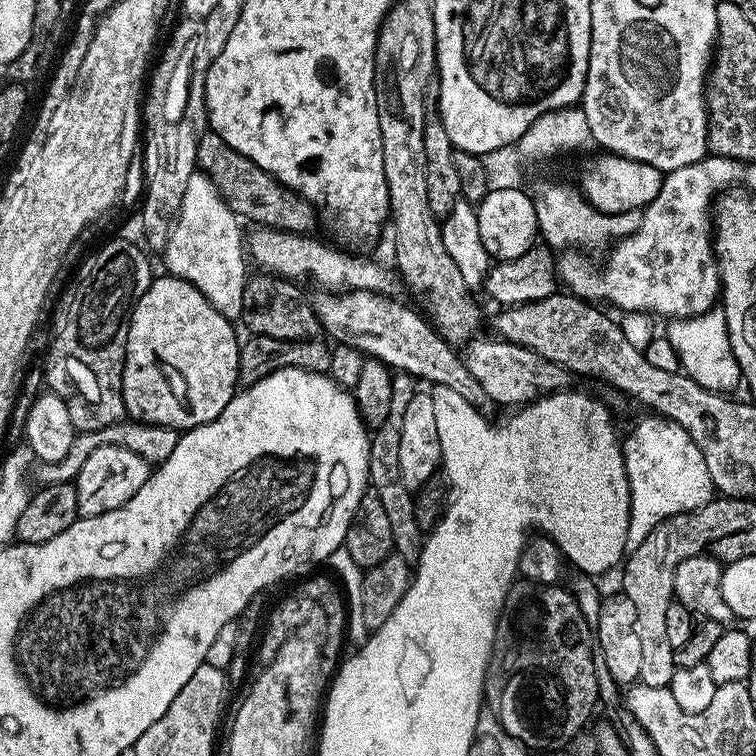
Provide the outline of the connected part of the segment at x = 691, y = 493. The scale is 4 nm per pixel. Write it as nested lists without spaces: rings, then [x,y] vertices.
[[[648,414],[648,417],[642,419],[628,436],[625,435],[621,448],[631,492],[630,525],[627,526],[624,547],[625,553],[630,554],[638,550],[642,546],[643,539],[666,518],[701,508],[715,497],[716,491],[713,482],[710,481],[710,472],[706,468],[706,462],[703,461],[701,450],[673,420]]]

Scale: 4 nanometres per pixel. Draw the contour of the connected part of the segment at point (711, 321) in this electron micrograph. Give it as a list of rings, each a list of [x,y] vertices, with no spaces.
[[[717,306],[697,316],[673,320],[667,326],[668,344],[676,351],[681,364],[679,367],[684,375],[711,392],[732,394],[736,387],[741,387],[738,358],[734,358],[734,350],[730,346],[730,334],[723,307]]]

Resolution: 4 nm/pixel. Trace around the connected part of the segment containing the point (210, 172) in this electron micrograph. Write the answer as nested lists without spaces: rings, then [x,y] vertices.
[[[207,131],[199,142],[197,156],[199,169],[211,178],[218,194],[230,206],[237,217],[253,220],[253,225],[277,228],[280,232],[311,233],[316,224],[317,209],[304,196],[279,184],[262,166],[250,162],[246,154],[238,154],[216,132]]]

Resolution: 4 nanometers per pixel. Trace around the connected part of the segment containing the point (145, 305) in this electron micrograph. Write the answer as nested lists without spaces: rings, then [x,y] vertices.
[[[171,274],[163,275],[164,276],[157,275],[155,279],[153,279],[152,285],[146,290],[146,294],[142,294],[142,298],[134,306],[132,319],[128,321],[126,358],[124,359],[124,369],[122,370],[124,411],[133,421],[142,424],[157,424],[158,426],[166,426],[167,428],[187,430],[214,422],[214,418],[218,418],[218,414],[222,414],[222,410],[226,410],[226,406],[232,401],[233,396],[236,395],[238,391],[238,381],[240,379],[238,358],[240,357],[241,341],[239,339],[236,340],[236,332],[232,329],[235,328],[233,321],[227,320],[195,286],[190,282],[178,279],[177,276]]]

